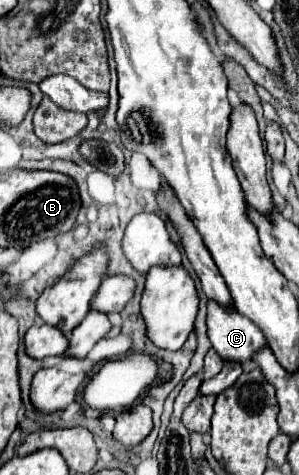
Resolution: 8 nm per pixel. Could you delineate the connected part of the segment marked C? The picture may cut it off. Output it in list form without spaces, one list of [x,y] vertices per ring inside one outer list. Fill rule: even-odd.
[[[208,302],[208,338],[224,362],[236,362],[240,366],[250,362],[252,356],[266,346],[266,338],[258,330],[258,326],[254,326],[254,322],[238,312],[226,312],[214,302]]]

